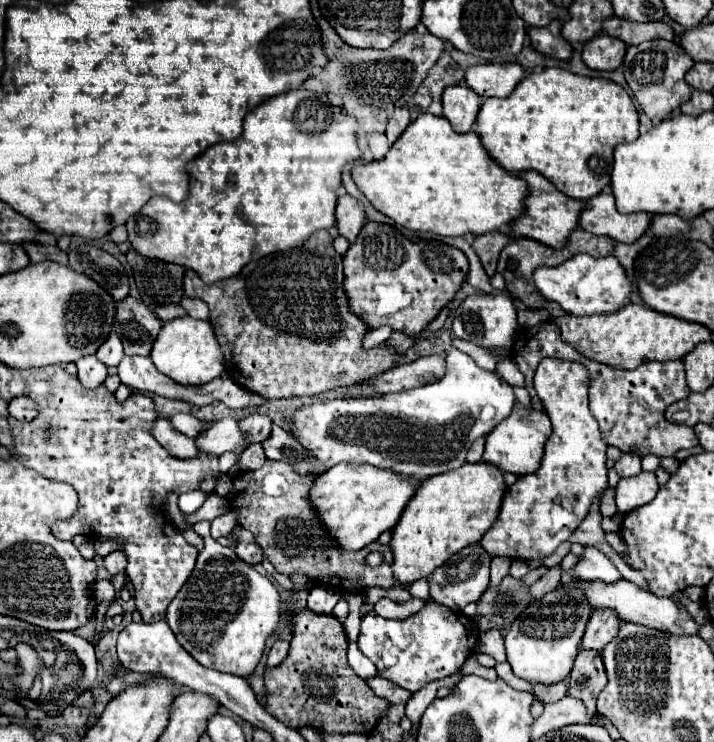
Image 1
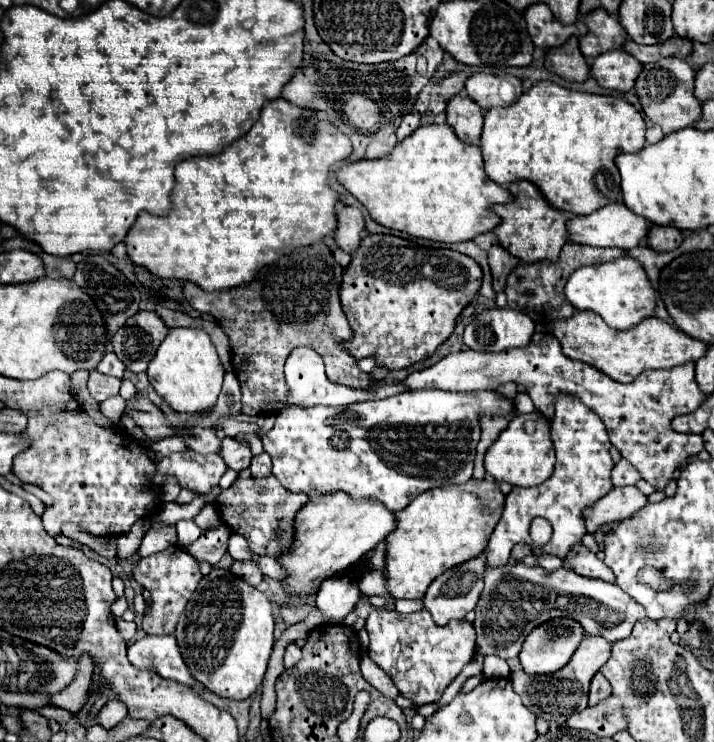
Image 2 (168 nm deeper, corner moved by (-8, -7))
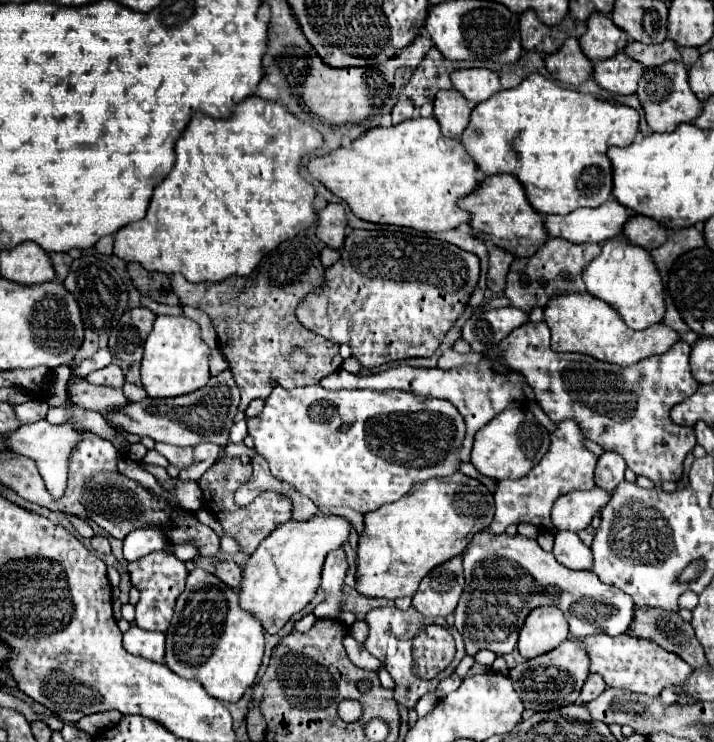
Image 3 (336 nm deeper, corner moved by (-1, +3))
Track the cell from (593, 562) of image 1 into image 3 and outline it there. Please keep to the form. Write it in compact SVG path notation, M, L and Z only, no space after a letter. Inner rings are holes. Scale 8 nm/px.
M556 532L552 554L570 570L590 570L592 566L592 552L576 532Z

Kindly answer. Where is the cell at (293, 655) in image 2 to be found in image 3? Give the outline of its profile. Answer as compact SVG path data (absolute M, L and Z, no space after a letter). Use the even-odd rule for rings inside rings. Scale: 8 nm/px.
M316 514L308 522L286 522L278 526L256 552L248 558L242 568L240 582L240 608L252 614L268 634L278 634L278 630L306 604L312 602L318 586L324 558L330 550L340 548L348 540L350 522L342 516Z

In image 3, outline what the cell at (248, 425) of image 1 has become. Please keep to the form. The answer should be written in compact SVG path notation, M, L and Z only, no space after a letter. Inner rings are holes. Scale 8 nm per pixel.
M200 444L194 448L194 462L188 468L180 470L182 480L200 480L200 476L216 462L220 454L220 446L216 444Z

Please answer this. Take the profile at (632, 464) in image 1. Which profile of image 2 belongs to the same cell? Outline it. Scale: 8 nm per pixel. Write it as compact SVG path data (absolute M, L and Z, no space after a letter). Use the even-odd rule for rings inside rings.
M621 458L613 466L611 480L613 480L613 486L631 486L631 484L637 484L641 480L641 474L639 474L639 470L631 462Z

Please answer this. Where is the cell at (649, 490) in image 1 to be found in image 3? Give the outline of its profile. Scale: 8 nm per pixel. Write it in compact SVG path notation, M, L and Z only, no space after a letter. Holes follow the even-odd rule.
M592 488L586 492L570 492L570 494L560 496L554 502L552 512L550 512L554 530L556 532L584 530L592 522L592 516L598 514L598 510L602 510L608 498L610 498L610 492L600 490L600 488Z

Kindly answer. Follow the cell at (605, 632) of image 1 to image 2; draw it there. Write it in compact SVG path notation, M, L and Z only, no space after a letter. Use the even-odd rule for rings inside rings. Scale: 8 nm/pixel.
M585 636L575 656L569 660L567 668L561 668L551 676L527 676L523 670L517 670L511 672L511 684L515 692L519 692L519 696L523 698L523 704L527 704L527 708L531 708L535 716L545 718L549 724L559 726L563 724L563 720L567 720L567 716L587 708L587 692L591 676L607 662L609 656L611 656L611 642L607 642L603 636Z

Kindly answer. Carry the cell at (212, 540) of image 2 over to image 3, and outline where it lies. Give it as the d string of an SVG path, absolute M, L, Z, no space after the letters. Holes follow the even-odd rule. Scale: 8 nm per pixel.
M176 544L176 546L174 546L174 556L176 556L180 562L194 560L194 558L196 558L196 546L192 546L192 544Z

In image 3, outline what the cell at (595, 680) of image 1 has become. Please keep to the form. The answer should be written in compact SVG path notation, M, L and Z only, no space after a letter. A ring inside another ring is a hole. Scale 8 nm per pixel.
M590 674L588 680L586 680L586 684L584 684L584 688L582 688L582 696L580 698L586 704L586 702L592 702L594 698L598 698L604 690L606 690L604 680L598 674Z

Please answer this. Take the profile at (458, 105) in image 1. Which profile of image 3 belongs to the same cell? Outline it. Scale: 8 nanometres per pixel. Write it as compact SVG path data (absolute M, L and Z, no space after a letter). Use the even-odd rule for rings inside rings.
M440 90L434 98L434 118L448 138L458 138L470 118L472 106L458 90Z

